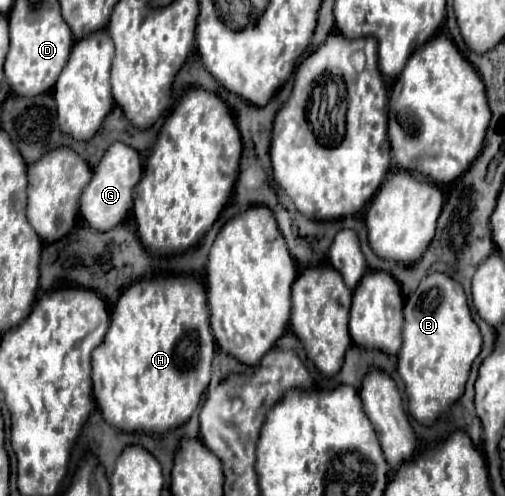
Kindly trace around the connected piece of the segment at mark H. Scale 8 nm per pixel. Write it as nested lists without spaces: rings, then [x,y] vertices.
[[[174,276],[160,280],[138,280],[134,286],[126,288],[116,302],[106,338],[92,356],[94,400],[104,422],[120,432],[146,432],[156,438],[186,424],[210,384],[214,352],[216,342],[210,332],[206,290],[196,278]]]

